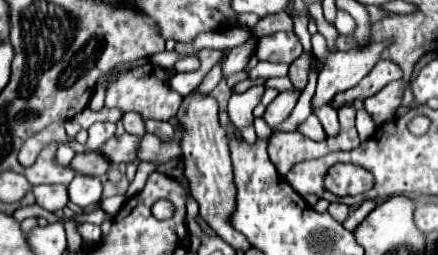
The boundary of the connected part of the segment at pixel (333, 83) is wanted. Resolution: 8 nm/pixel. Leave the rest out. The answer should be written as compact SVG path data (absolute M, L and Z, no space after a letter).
M315 33L311 37L311 47L315 57L325 59L325 67L319 73L319 81L317 81L317 91L311 99L311 109L331 103L331 99L337 93L359 83L371 71L371 67L381 59L381 51L383 51L383 45L375 43L365 49L329 53L321 33Z

